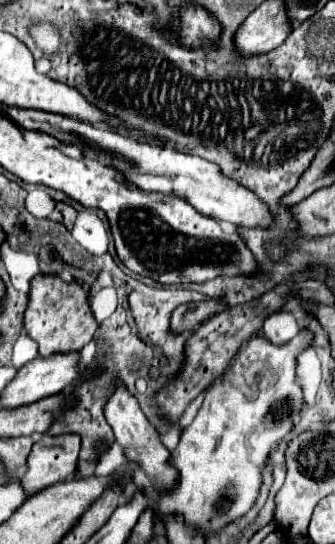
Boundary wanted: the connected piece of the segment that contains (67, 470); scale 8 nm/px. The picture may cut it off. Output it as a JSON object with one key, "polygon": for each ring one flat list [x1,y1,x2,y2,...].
{"polygon":[[75,433,67,435,43,435,35,441,29,459,27,473,21,485,27,493,35,493,53,483,69,481,77,469,81,439]]}

